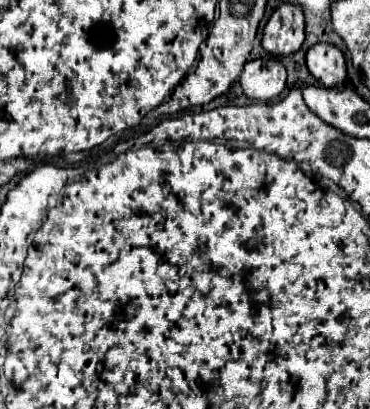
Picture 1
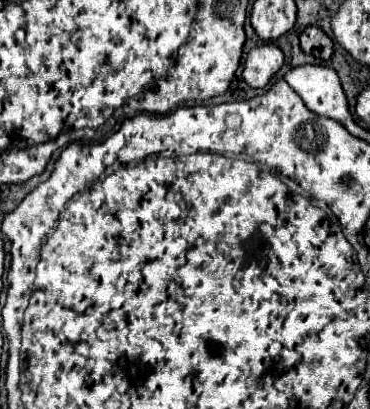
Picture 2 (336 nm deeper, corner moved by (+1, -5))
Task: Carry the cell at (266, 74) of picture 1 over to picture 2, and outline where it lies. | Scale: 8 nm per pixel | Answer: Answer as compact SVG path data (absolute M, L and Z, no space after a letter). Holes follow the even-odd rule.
M261 45L261 47L255 47L247 55L245 69L243 69L243 79L251 87L261 89L281 69L281 65L283 65L283 51L277 45Z

